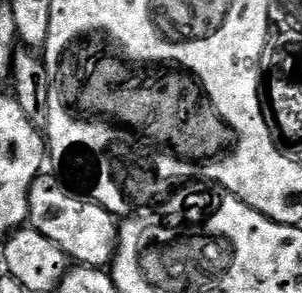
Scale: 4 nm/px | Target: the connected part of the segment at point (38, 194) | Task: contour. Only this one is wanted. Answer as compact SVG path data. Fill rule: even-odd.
M40 174L31 183L30 226L57 244L76 264L110 268L119 244L119 223L112 212L74 191L54 174Z

